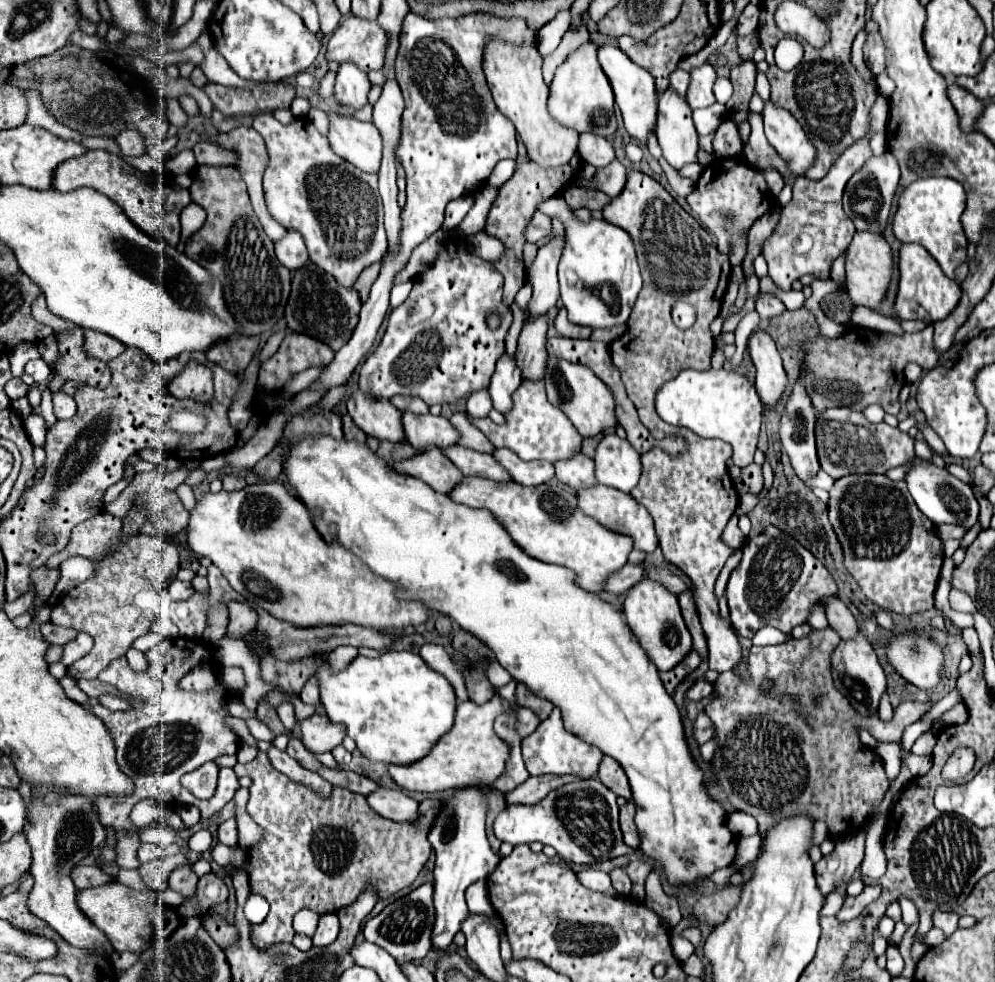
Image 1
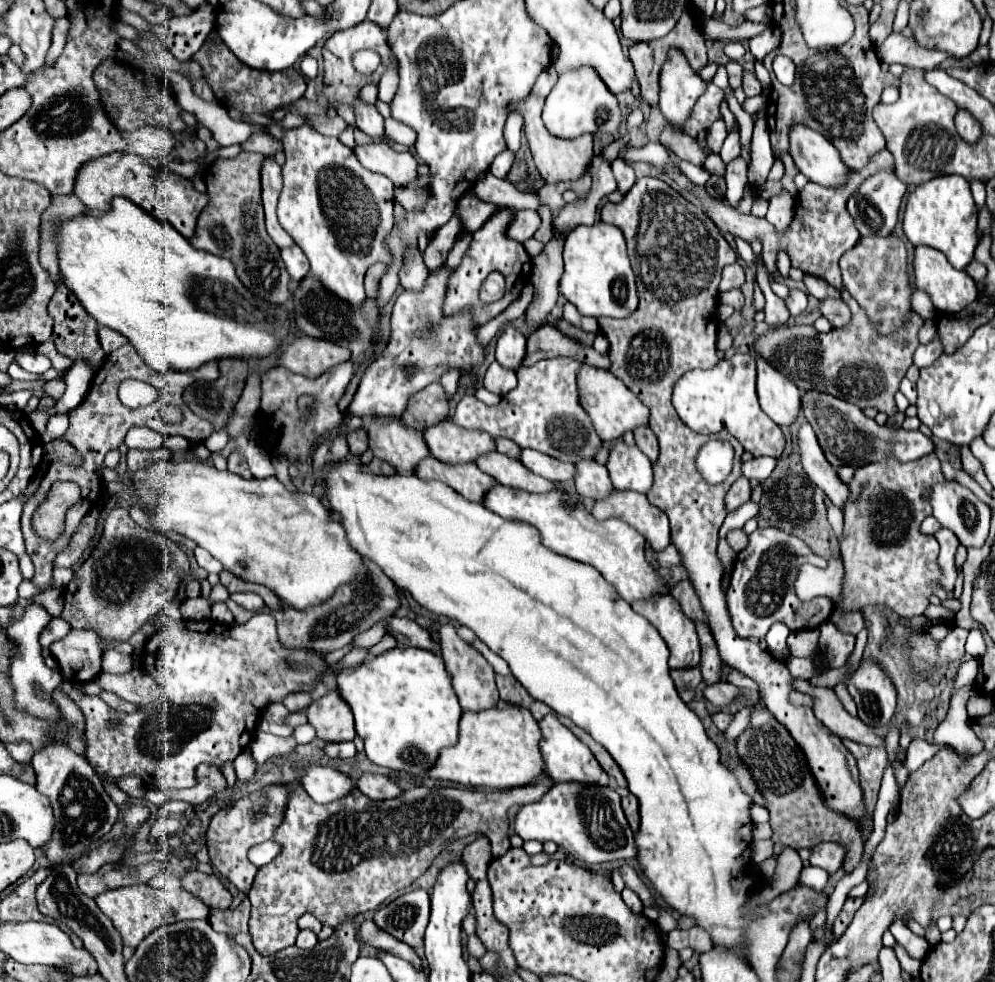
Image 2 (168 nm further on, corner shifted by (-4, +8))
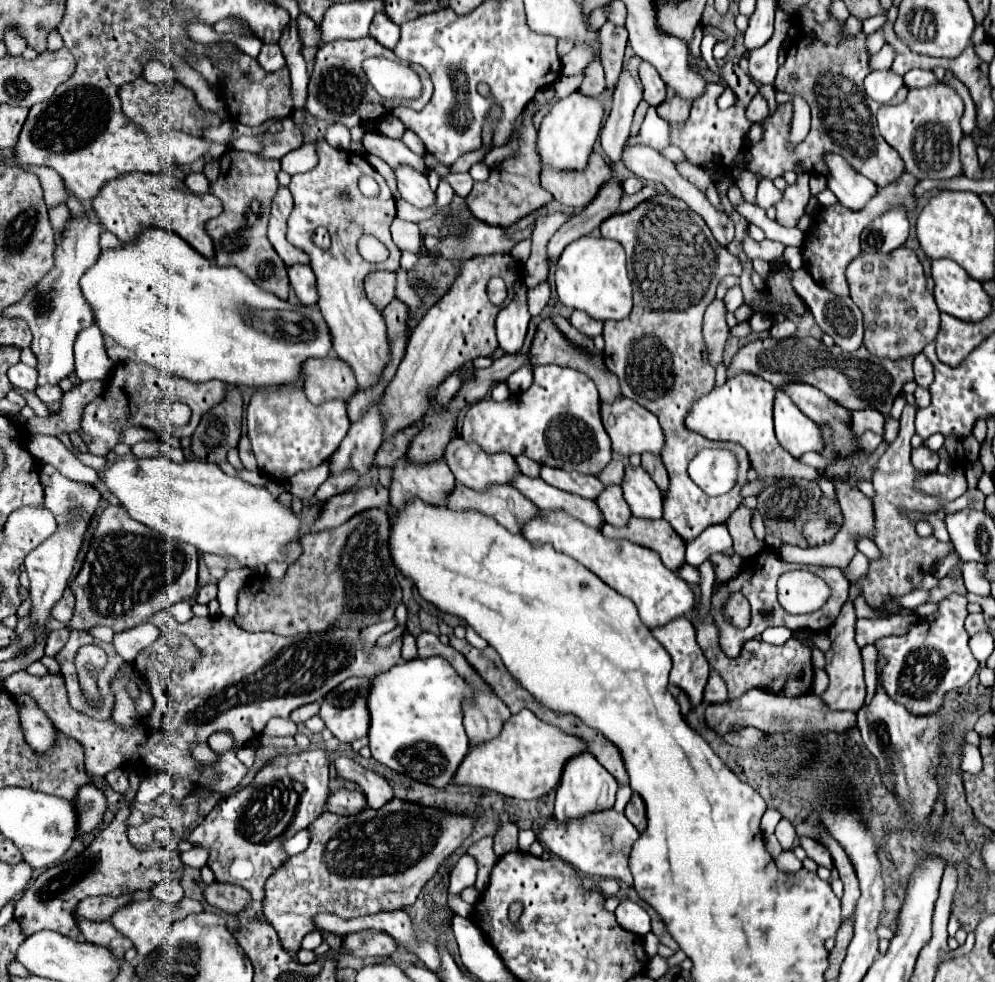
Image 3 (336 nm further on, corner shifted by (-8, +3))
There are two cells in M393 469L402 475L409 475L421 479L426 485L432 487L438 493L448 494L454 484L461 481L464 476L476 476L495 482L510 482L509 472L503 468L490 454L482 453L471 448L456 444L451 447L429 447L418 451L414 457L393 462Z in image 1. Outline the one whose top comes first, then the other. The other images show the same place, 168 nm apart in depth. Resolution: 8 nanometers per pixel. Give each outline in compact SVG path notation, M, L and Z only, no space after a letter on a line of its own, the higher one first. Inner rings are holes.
M456 444L441 449L443 455L464 473L464 476L476 476L495 482L510 482L509 472L490 454Z
M438 447L418 451L414 457L393 462L393 469L402 475L421 479L438 493L448 494L461 481L461 473Z

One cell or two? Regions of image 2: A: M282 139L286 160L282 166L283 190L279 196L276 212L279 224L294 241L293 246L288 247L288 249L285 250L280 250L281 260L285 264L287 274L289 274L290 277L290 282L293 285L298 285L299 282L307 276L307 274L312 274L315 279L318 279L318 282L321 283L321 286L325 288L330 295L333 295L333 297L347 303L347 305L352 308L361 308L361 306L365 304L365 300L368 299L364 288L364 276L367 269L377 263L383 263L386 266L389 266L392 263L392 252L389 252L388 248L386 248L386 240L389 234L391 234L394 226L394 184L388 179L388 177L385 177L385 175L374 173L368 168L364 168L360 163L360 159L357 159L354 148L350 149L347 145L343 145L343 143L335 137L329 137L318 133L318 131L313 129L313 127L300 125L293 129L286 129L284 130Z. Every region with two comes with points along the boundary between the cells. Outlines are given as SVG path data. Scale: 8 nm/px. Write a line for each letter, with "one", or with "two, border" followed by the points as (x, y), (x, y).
A: two, border (294, 244), (297, 245), (306, 257), (310, 273)

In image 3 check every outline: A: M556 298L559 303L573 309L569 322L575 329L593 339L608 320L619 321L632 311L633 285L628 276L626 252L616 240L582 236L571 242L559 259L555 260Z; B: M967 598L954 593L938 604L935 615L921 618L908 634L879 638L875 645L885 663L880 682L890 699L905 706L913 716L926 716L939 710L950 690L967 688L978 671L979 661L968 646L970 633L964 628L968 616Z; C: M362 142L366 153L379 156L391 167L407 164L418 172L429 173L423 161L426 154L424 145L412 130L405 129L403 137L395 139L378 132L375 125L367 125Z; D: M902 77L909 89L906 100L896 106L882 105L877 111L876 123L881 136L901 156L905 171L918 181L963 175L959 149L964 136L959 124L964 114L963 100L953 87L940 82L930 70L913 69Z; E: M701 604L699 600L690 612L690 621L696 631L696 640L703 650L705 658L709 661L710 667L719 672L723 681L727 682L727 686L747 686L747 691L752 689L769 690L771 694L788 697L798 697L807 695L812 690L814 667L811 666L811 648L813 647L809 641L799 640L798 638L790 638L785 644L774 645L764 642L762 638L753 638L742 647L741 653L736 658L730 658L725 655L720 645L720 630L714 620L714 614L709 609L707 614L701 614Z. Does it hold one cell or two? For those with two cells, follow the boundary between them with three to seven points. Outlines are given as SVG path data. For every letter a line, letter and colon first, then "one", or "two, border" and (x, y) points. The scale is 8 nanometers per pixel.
A: two, border (573, 309), (580, 309), (603, 323)
B: one
C: two, border (399, 139), (411, 150), (422, 157)
D: two, border (941, 84), (925, 86), (909, 89)
E: one

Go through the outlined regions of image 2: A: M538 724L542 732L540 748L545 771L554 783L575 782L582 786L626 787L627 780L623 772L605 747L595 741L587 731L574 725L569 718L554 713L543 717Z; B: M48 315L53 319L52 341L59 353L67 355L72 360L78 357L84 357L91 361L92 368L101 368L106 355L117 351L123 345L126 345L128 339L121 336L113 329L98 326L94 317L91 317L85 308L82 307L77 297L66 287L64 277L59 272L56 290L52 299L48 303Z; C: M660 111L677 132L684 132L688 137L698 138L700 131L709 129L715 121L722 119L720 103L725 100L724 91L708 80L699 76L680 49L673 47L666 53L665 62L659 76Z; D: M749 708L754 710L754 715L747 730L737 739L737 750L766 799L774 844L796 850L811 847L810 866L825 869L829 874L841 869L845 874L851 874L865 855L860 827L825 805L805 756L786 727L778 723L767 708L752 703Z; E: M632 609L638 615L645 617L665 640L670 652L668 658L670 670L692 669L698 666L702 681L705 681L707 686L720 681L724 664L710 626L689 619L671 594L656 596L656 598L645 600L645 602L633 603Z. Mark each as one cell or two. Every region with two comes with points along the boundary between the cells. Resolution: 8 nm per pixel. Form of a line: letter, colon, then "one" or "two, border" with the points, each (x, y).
A: two, border (556, 714), (555, 716), (588, 748), (608, 776), (611, 784)
B: two, border (100, 327), (97, 330), (98, 343), (106, 354)
C: two, border (709, 81), (685, 119), (684, 131)
D: two, border (811, 847), (822, 841), (839, 842), (845, 849), (844, 859), (841, 863), (842, 868)
E: two, border (696, 622), (695, 630), (699, 642), (698, 665)

